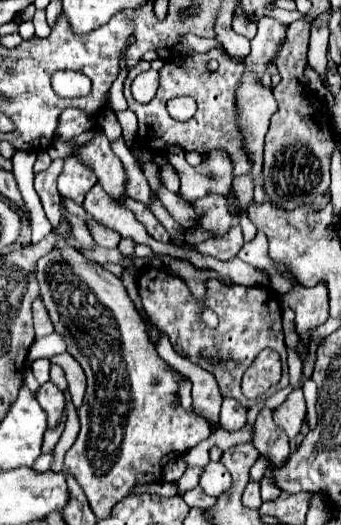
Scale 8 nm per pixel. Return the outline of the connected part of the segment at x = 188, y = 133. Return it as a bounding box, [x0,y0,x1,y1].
[125,47,249,179]

